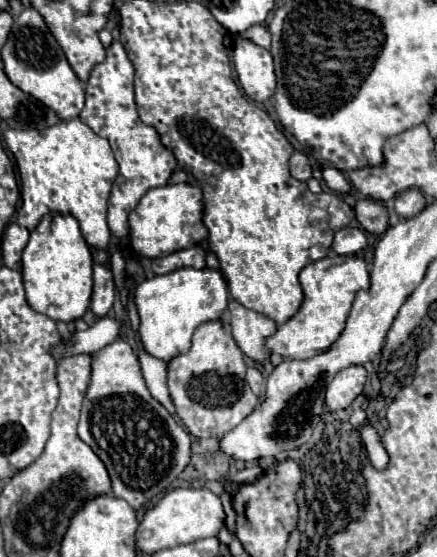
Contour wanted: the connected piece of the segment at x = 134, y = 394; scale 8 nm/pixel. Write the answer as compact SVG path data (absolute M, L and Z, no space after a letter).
M117 338L113 344L107 344L105 348L101 348L101 352L95 352L91 358L91 380L81 406L79 438L89 444L89 448L93 448L93 452L105 464L111 478L113 494L117 498L127 500L137 510L153 496L165 492L171 482L183 472L183 468L189 464L191 440L185 428L157 400L153 400L145 386L139 360L133 348L123 338Z

